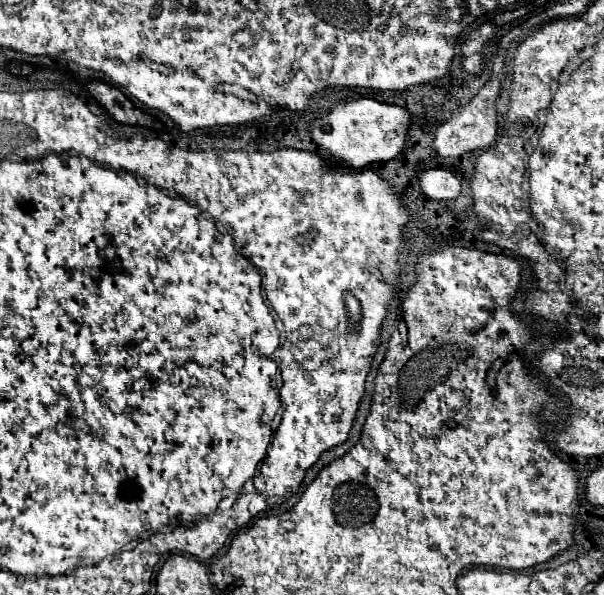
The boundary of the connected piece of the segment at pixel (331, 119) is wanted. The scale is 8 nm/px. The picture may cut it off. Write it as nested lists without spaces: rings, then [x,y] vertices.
[[[347,99],[339,101],[331,107],[325,117],[313,119],[311,137],[323,147],[329,155],[333,155],[337,165],[347,167],[367,167],[371,163],[385,163],[397,157],[405,147],[405,135],[411,123],[409,111],[397,105],[385,105],[375,99]]]

